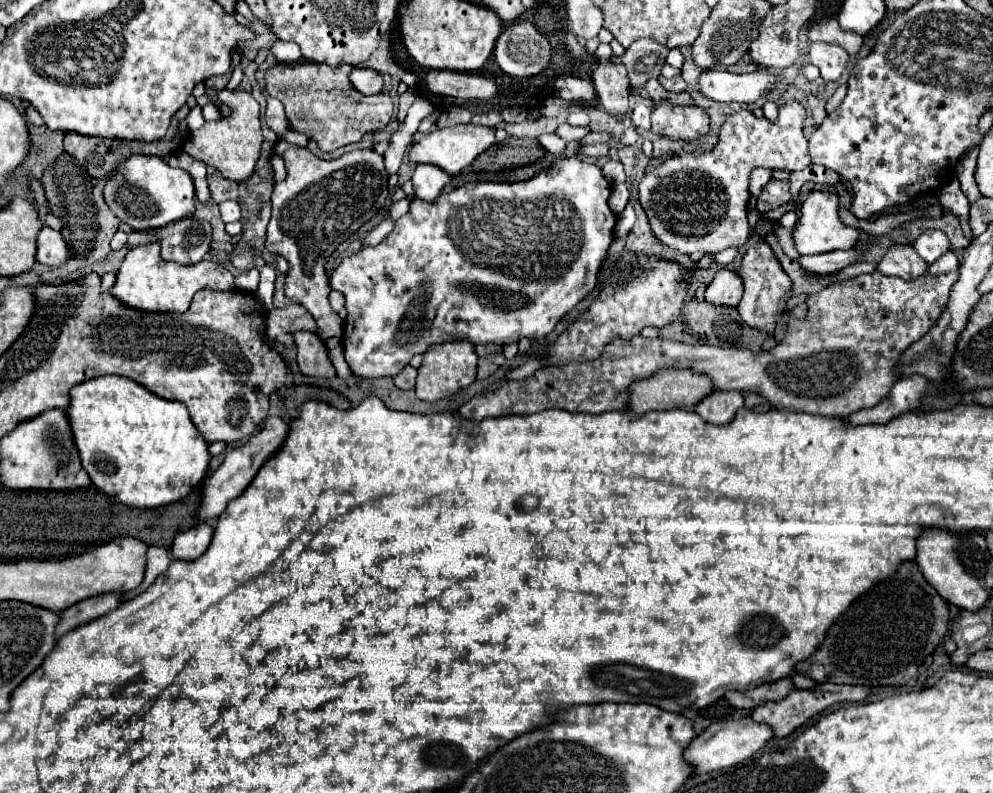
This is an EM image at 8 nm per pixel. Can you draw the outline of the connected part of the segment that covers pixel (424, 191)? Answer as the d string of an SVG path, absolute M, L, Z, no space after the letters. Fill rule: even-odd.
M416 164L416 170L412 174L414 194L426 202L434 202L448 182L450 176L442 172L442 168L434 168L434 164Z

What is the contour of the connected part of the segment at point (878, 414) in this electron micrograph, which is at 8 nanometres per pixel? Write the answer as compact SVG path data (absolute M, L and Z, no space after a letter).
M910 376L910 378L902 378L898 380L888 396L884 400L880 400L874 408L864 408L858 410L844 420L844 424L850 426L860 426L860 424L886 424L892 418L896 418L898 414L904 414L912 408L918 408L924 392L926 392L926 384L928 380L924 380L922 376Z

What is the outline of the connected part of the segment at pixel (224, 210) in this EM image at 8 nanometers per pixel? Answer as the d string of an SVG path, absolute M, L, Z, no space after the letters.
M232 200L222 202L220 204L220 214L222 214L224 222L236 222L236 220L240 220L240 206L238 206L238 202L232 202Z

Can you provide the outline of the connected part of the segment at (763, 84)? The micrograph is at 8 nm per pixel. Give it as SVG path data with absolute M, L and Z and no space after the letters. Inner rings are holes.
M706 70L698 78L698 90L718 102L752 104L762 98L778 80L762 70L752 74L732 74L728 70Z

